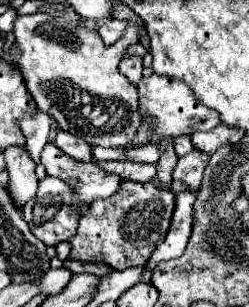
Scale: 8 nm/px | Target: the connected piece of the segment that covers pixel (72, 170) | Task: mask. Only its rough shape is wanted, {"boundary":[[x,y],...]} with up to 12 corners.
{"boundary":[[53,143],[41,151],[49,177],[73,187],[85,211],[95,199],[111,197],[117,175],[93,161],[73,161]]}

